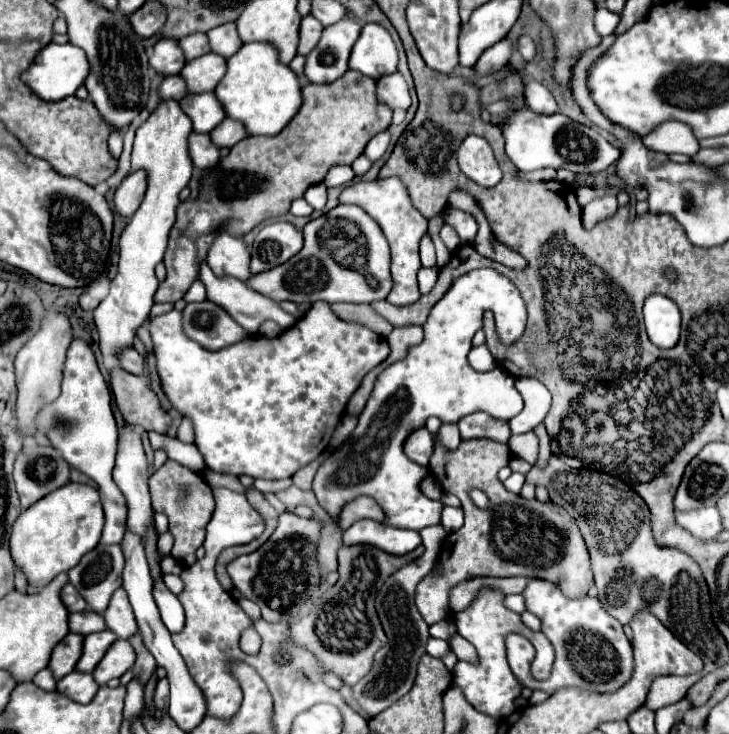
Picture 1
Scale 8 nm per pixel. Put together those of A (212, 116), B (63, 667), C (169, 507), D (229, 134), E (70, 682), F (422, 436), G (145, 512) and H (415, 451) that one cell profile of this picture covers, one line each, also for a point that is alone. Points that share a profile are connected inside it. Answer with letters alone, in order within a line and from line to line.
A
B
C
D
E
F H
G

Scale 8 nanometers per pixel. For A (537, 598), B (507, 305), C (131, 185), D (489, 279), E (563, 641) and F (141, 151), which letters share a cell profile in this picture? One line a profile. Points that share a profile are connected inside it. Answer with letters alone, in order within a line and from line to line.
A E
B D
C
F

